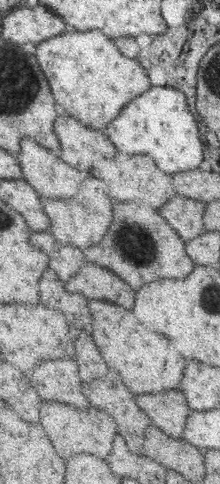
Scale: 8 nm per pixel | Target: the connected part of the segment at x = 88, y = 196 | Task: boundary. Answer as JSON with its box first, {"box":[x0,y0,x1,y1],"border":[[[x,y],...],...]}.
{"box":[41,175,112,251],"border":[[[89,175],[83,179],[77,193],[67,199],[41,198],[45,213],[50,218],[48,231],[61,245],[72,245],[80,247],[82,251],[89,247],[97,246],[105,236],[112,220],[111,201],[104,191],[104,181]]]}

